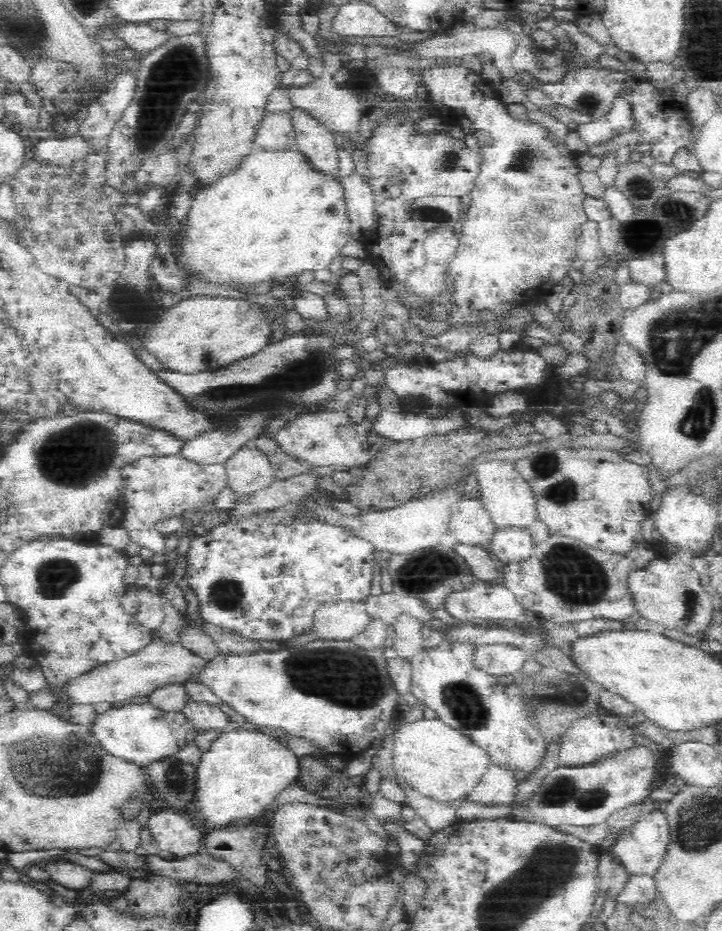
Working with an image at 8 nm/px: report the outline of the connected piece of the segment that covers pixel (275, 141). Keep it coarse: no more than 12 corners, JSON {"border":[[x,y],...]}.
{"border":[[270,111],[259,123],[257,149],[295,148],[290,112]]}

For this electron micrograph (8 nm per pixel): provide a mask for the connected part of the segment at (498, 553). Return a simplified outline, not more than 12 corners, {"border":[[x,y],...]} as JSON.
{"border":[[528,527],[497,528],[484,544],[502,566],[530,558]]}

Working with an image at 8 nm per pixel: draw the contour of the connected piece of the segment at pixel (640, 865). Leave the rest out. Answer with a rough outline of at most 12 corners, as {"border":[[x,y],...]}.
{"border":[[649,805],[608,853],[630,875],[654,876],[673,842]]}

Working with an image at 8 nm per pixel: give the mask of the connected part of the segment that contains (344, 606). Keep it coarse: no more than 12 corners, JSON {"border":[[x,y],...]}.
{"border":[[326,601],[311,630],[355,640],[370,620],[363,601]]}

